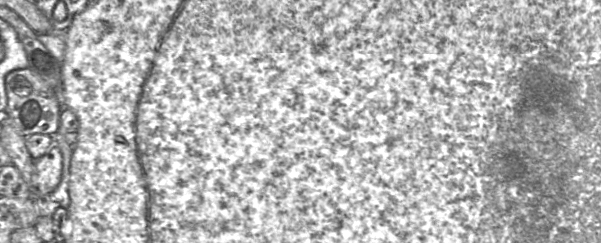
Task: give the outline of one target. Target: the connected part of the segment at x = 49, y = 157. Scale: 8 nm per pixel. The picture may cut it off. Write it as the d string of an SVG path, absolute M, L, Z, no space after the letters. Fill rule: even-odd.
M57 145L34 161L32 189L42 194L52 194L62 179L63 157Z

